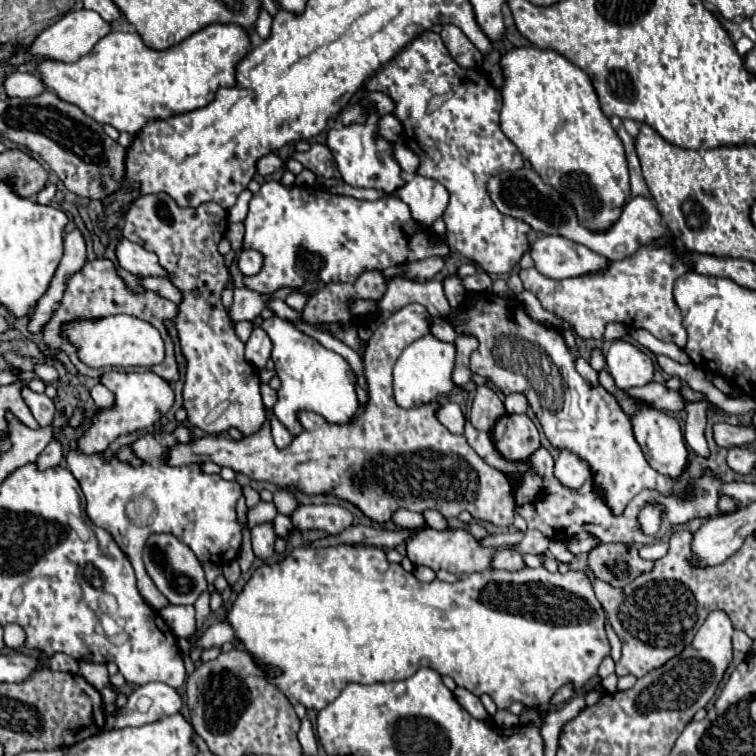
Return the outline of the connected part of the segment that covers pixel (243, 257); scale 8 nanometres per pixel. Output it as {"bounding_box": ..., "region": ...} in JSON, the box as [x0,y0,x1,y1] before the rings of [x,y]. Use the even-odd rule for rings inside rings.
{"bounding_box":[238,249,262,275],"region":[[[244,249],[238,255],[238,269],[244,275],[256,275],[262,269],[262,255],[252,249]]]}

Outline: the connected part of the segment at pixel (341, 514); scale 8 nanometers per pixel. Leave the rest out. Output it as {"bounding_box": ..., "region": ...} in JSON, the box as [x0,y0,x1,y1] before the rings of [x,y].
{"bounding_box":[292,503,352,535],"region":[[[322,503],[322,505],[300,505],[294,515],[292,523],[296,529],[306,531],[306,529],[320,529],[330,535],[342,533],[352,525],[352,513],[340,505],[332,503]]]}

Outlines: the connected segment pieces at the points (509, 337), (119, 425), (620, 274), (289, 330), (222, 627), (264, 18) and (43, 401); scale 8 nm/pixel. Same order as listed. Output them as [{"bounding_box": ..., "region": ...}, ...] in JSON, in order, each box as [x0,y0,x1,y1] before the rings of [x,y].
[{"bounding_box":[456,293,674,515],"region":[[[476,293],[472,305],[464,307],[462,319],[464,319],[464,323],[458,325],[456,331],[474,335],[480,341],[480,347],[470,357],[472,373],[488,377],[506,395],[514,393],[514,391],[524,393],[530,407],[534,409],[534,413],[538,417],[548,441],[552,443],[552,447],[566,449],[588,463],[592,481],[594,481],[596,489],[600,489],[600,493],[604,493],[604,501],[614,515],[622,515],[628,501],[644,489],[656,489],[658,493],[672,493],[674,481],[666,475],[656,473],[648,465],[640,445],[634,439],[632,423],[628,421],[628,415],[620,409],[616,397],[610,391],[606,391],[602,385],[590,385],[580,373],[576,373],[574,359],[576,359],[578,351],[566,347],[562,333],[558,329],[550,329],[550,327],[544,327],[544,325],[532,321],[526,315],[526,311],[518,299],[514,299],[514,297],[504,299],[494,293],[488,293],[488,295]]]},{"bounding_box":[76,371,174,455],"region":[[[110,371],[110,373],[102,375],[100,381],[102,381],[102,385],[108,385],[108,389],[116,395],[116,399],[114,399],[112,407],[100,409],[100,411],[96,411],[92,415],[88,429],[78,439],[76,449],[80,449],[80,453],[88,453],[88,455],[100,453],[110,443],[114,443],[118,437],[152,427],[174,405],[172,387],[152,371],[142,371],[142,373],[138,373],[138,371],[130,371],[130,373],[126,373],[126,371]]]},{"bounding_box":[520,235,692,349],"region":[[[664,235],[650,245],[642,245],[634,255],[620,261],[608,261],[604,273],[590,273],[588,277],[568,277],[550,279],[538,269],[520,269],[520,279],[524,289],[534,293],[542,307],[560,315],[572,331],[584,339],[600,341],[604,337],[604,327],[608,323],[624,323],[634,329],[646,329],[660,341],[670,341],[684,349],[686,329],[682,323],[680,307],[674,301],[672,289],[674,281],[692,269],[692,261],[684,263],[676,251],[690,255],[684,245],[680,245],[672,235]]]},{"bounding_box":[260,317,360,435],"region":[[[276,317],[262,321],[260,325],[274,343],[272,361],[276,363],[276,375],[282,385],[278,389],[278,403],[274,413],[280,423],[292,433],[300,435],[302,425],[298,419],[292,419],[292,413],[298,409],[308,409],[322,415],[330,425],[346,425],[356,415],[360,403],[356,397],[356,379],[350,365],[334,351],[322,347],[314,337],[302,333],[298,327],[288,323],[278,323]]]},{"bounding_box":[196,621,244,649],"region":[[[216,621],[214,625],[210,625],[202,635],[200,639],[196,641],[196,645],[200,645],[202,649],[208,649],[208,647],[214,647],[214,645],[224,645],[224,643],[232,643],[236,645],[238,649],[244,649],[242,641],[236,637],[232,625],[228,625],[228,621]]]},{"bounding_box":[256,9,272,39],"region":[[[262,9],[262,11],[260,11],[260,17],[258,17],[258,21],[256,21],[256,33],[258,33],[262,39],[266,39],[266,37],[270,35],[270,25],[272,25],[272,15],[270,15],[266,9]]]},{"bounding_box":[22,385,56,427],"region":[[[22,385],[22,399],[32,411],[34,419],[40,423],[40,427],[46,427],[52,423],[52,417],[56,415],[56,407],[52,399],[48,399],[44,393],[34,393],[28,385]]]}]

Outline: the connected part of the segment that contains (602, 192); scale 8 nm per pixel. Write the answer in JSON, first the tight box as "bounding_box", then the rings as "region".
{"bounding_box":[500,47,630,231],"region":[[[518,47],[500,59],[504,83],[500,127],[538,175],[574,203],[578,219],[592,231],[606,231],[630,197],[624,147],[602,113],[590,77],[552,49]]]}

